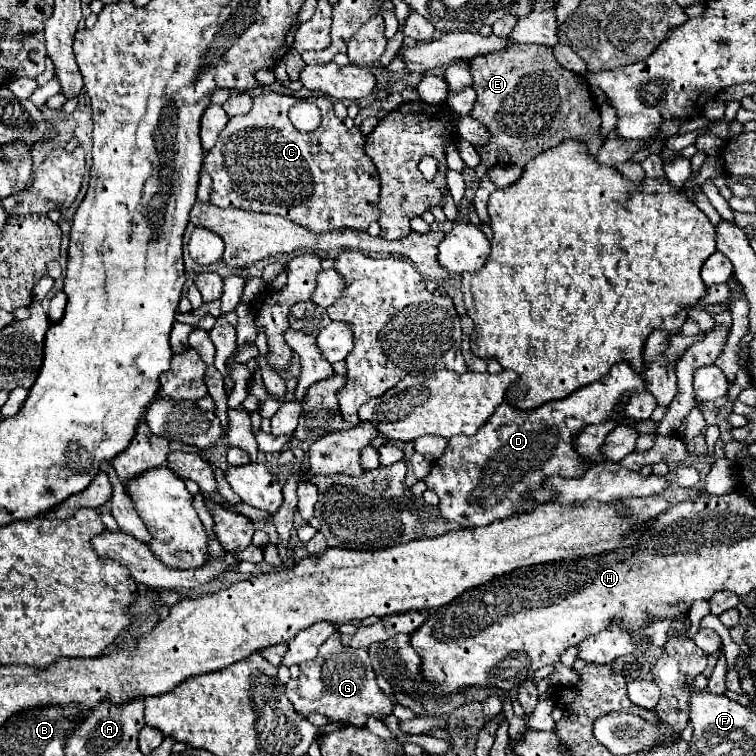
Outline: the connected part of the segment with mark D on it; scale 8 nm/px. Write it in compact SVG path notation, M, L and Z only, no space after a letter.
M619 362L611 366L611 372L599 380L593 382L585 388L579 388L571 396L563 400L553 400L547 402L535 410L517 410L503 402L493 416L477 430L475 436L453 436L449 438L449 444L445 448L445 454L433 462L433 468L429 476L425 478L427 488L431 488L439 496L439 508L441 516L447 522L457 522L463 528L473 528L473 526L487 526L499 518L507 518L519 510L527 512L533 510L535 506L541 506L543 502L549 502L557 494L543 488L541 484L549 476L565 476L565 478L579 478L583 472L589 468L587 460L581 458L575 452L575 436L581 432L581 428L589 424L599 424L611 416L615 410L621 394L625 390L635 390L643 392L645 390L645 380L641 374L633 372L629 364Z

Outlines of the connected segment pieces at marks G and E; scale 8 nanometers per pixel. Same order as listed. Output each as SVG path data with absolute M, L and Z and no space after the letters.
M339 632L329 636L327 642L323 642L319 648L319 654L313 660L303 662L299 668L301 676L287 682L287 696L293 702L295 710L303 716L309 712L319 712L327 716L331 724L345 722L363 728L371 716L383 720L393 714L393 702L379 688L367 650L353 650L343 646Z
M513 44L511 48L505 48L503 52L477 56L471 64L471 74L473 74L473 88L477 92L477 102L471 116L477 120L483 120L483 124L493 134L491 142L485 148L477 150L481 156L481 166L475 168L477 178L483 178L487 168L495 164L504 166L515 164L519 168L525 168L529 160L559 146L563 140L579 140L587 146L589 154L599 152L601 116L599 116L599 106L589 96L589 84L585 84L583 76L563 68L553 56L553 50L549 46Z

